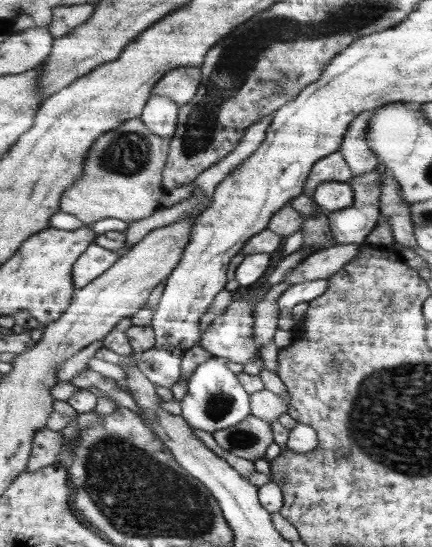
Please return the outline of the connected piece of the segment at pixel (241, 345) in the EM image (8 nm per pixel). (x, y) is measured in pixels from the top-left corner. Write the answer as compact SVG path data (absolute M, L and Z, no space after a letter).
M233 301L215 322L202 332L199 343L215 356L235 363L249 363L258 358L253 339L255 302Z

